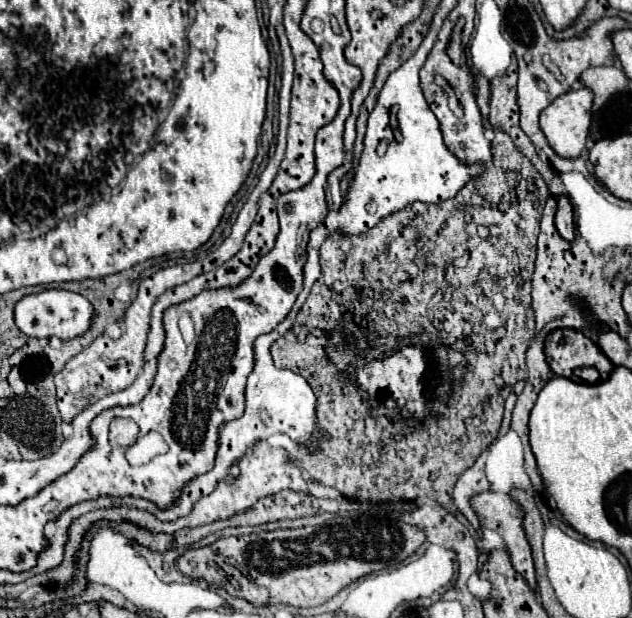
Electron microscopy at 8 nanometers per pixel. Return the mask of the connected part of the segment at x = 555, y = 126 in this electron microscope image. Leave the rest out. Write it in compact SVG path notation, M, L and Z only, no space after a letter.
M579 88L561 94L541 112L541 130L547 136L549 146L559 156L575 158L585 150L585 142L591 126L591 106L593 106L593 92L589 88Z

